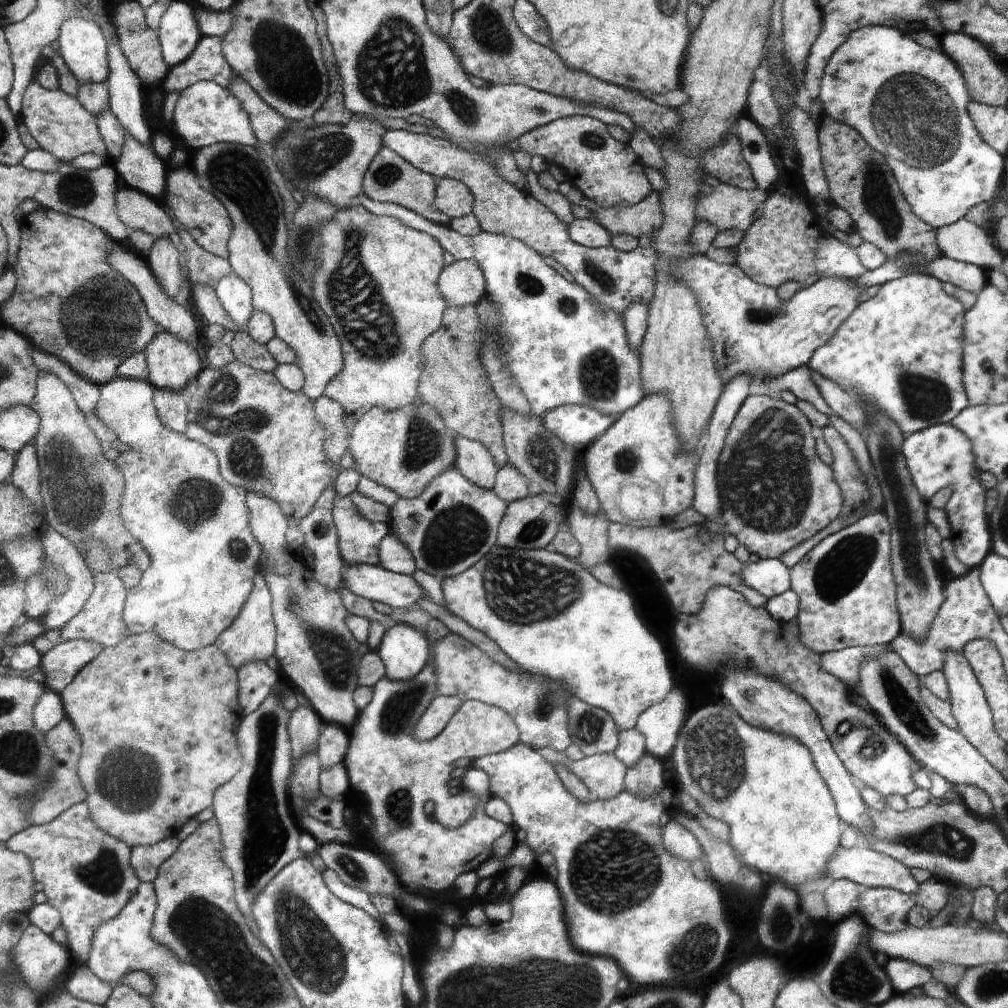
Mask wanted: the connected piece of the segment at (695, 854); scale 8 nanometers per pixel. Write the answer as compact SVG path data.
M670 819L664 826L664 844L674 855L689 863L694 859L703 859L703 854L699 842L694 835L684 828L678 821Z

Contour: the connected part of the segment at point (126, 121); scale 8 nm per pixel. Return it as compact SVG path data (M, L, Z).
M116 36L108 39L110 76L105 81L110 89L110 110L126 132L142 144L150 144L151 128L145 116L142 82L131 69Z

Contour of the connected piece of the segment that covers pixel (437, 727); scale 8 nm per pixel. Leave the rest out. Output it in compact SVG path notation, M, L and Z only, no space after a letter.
M440 695L431 700L430 706L423 712L419 722L414 724L414 736L418 740L434 739L462 706L461 698L450 695Z

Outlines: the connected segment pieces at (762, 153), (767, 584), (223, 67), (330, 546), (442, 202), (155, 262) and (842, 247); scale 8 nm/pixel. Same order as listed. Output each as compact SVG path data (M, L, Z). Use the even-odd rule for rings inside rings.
M740 117L737 120L736 135L743 145L743 156L751 167L757 188L767 191L778 178L779 172L774 164L767 138L752 118Z
M754 557L744 564L744 582L762 592L768 600L791 588L789 568L780 559Z
M201 35L196 48L189 57L186 57L181 63L170 67L170 73L166 76L160 87L165 93L181 91L186 87L192 86L200 81L214 81L216 84L229 88L232 78L235 74L228 61L224 58L221 39L219 37L207 37Z
M334 478L331 484L325 488L322 496L318 500L316 507L300 524L304 536L304 544L312 554L312 562L310 564L312 572L318 582L321 582L325 587L329 589L340 588L343 570L346 564L339 553L339 538L337 535L337 528L333 521L333 506L335 501L336 490L334 487Z
M441 179L435 193L435 207L450 219L470 215L474 211L474 193L462 181Z
M163 234L154 239L145 259L168 296L173 298L184 278L180 274L180 254L168 236Z
M831 234L821 242L818 268L821 276L839 276L854 280L867 271L858 254Z

